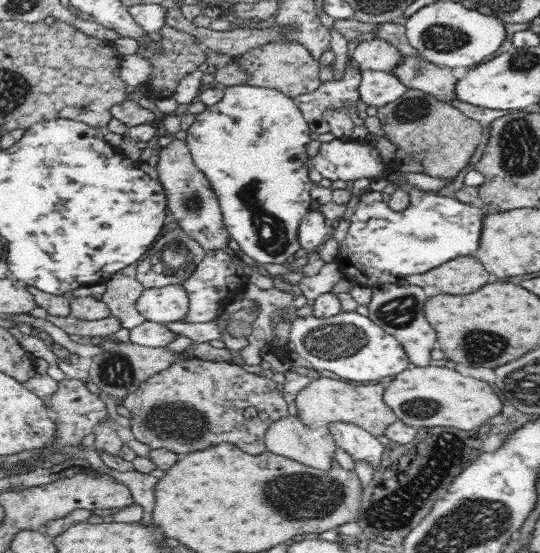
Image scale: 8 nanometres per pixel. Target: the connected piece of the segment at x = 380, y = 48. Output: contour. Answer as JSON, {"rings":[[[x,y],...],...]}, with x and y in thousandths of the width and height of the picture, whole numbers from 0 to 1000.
{"rings":[[[702,69],[672,72],[650,83],[648,92],[669,123],[720,132],[731,127],[744,99],[730,81]]]}

